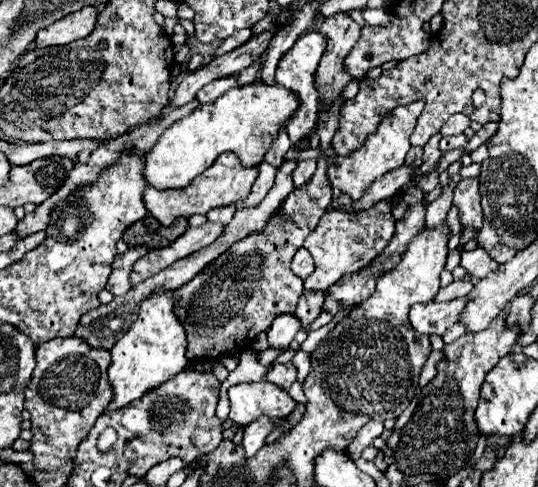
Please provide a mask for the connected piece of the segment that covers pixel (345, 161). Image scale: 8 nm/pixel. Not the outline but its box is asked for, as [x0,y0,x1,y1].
[285,101,424,199]

